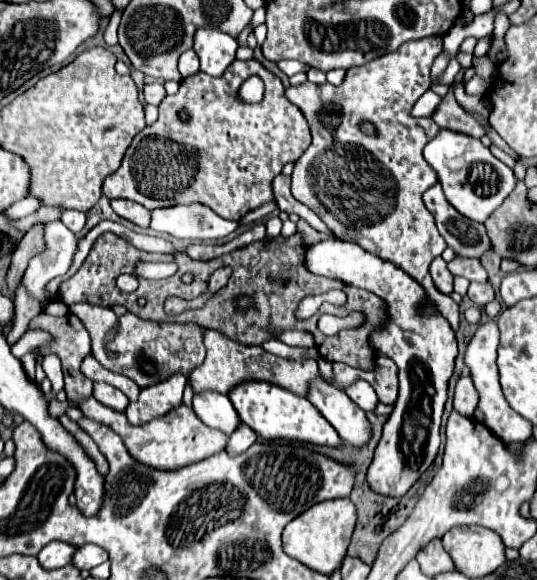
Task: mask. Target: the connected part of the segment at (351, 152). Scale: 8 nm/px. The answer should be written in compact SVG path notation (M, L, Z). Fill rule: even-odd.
M441 36L411 40L411 42L401 44L401 48L391 54L379 56L357 68L349 68L343 84L339 86L333 86L333 84L317 86L317 84L305 82L301 86L285 88L285 96L291 104L295 104L303 112L313 136L311 146L295 162L295 168L291 174L293 198L309 206L315 214L319 214L337 238L357 242L363 250L379 256L381 260L393 262L397 268L407 272L411 278L415 278L425 290L427 304L433 304L437 312L449 322L453 332L457 332L459 306L433 286L433 280L429 274L429 264L433 262L433 258L441 256L447 244L437 232L435 220L431 212L427 212L421 198L423 192L431 188L431 184L435 184L437 180L437 172L423 158L423 146L435 136L435 132L439 132L439 126L431 118L413 118L409 114L417 98L429 90L431 66L433 66L433 60L441 54L441 50L443 50ZM361 122L371 122L377 134L375 136L365 134L359 128Z

